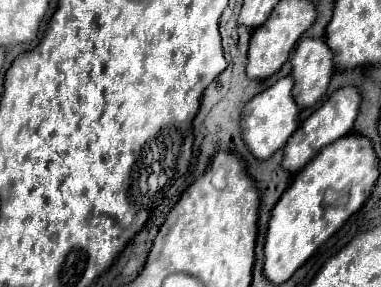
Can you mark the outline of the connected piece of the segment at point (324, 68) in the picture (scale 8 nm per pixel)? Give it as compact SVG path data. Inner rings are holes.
M301 39L293 53L293 97L305 109L313 107L327 91L333 75L333 53L325 39Z

